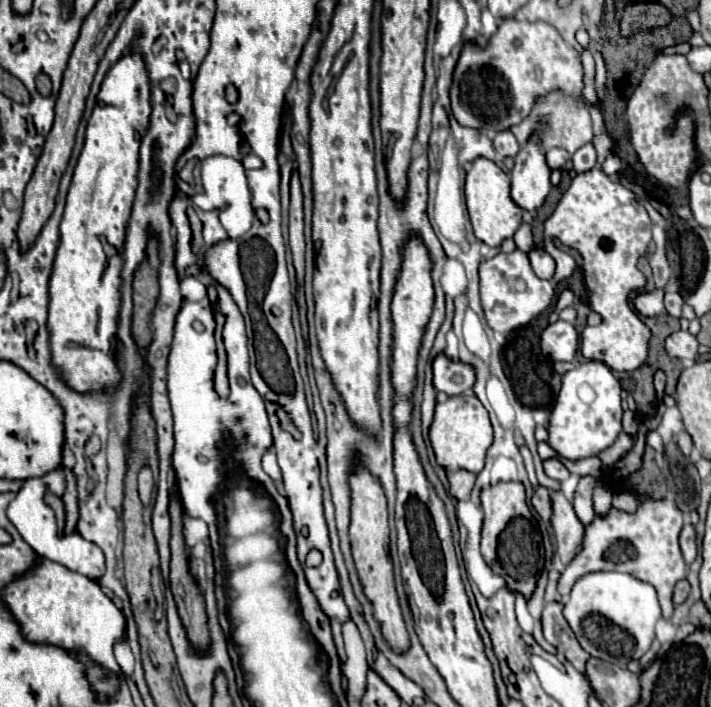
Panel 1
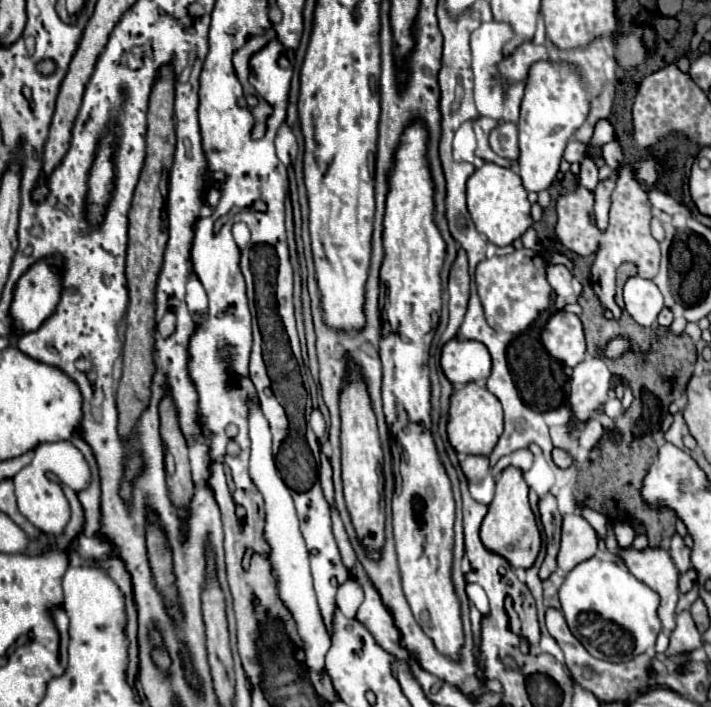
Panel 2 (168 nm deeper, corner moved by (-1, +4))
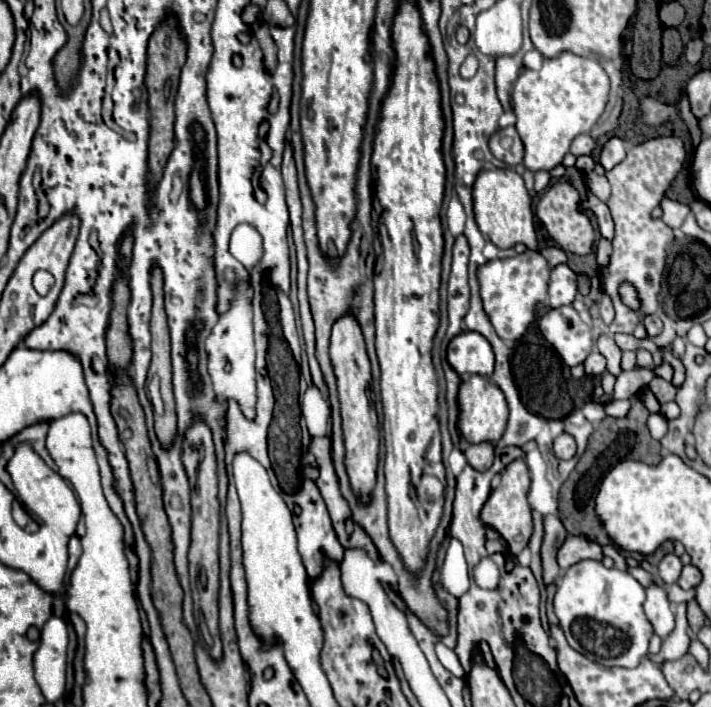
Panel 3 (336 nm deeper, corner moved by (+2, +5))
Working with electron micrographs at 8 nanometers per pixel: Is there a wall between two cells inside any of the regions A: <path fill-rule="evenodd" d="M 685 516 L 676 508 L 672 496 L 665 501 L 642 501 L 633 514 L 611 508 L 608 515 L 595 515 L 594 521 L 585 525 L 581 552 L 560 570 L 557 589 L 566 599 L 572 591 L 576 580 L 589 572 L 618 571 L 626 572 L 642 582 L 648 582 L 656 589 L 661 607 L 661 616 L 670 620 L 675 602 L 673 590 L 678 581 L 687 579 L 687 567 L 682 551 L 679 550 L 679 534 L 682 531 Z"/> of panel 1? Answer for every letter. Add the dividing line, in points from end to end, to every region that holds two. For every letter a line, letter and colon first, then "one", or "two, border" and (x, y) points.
A: one

